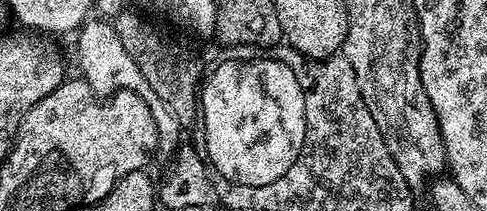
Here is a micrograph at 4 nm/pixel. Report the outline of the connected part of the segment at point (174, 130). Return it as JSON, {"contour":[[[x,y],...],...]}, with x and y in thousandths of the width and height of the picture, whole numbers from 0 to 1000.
{"contour":[[[197,81],[185,85],[156,152],[154,180],[158,180],[158,299],[166,313],[164,370],[177,374],[193,441],[209,460],[234,450],[240,431],[267,431],[283,450],[302,498],[302,517],[310,517],[310,555],[318,555],[322,716],[341,744],[353,739],[374,673],[376,592],[355,550],[351,517],[343,517],[326,441],[318,441],[318,422],[302,403],[302,365],[285,346],[285,308],[269,270],[269,251],[253,232],[253,194],[244,194],[244,156],[236,156],[230,104],[214,109]]]}

